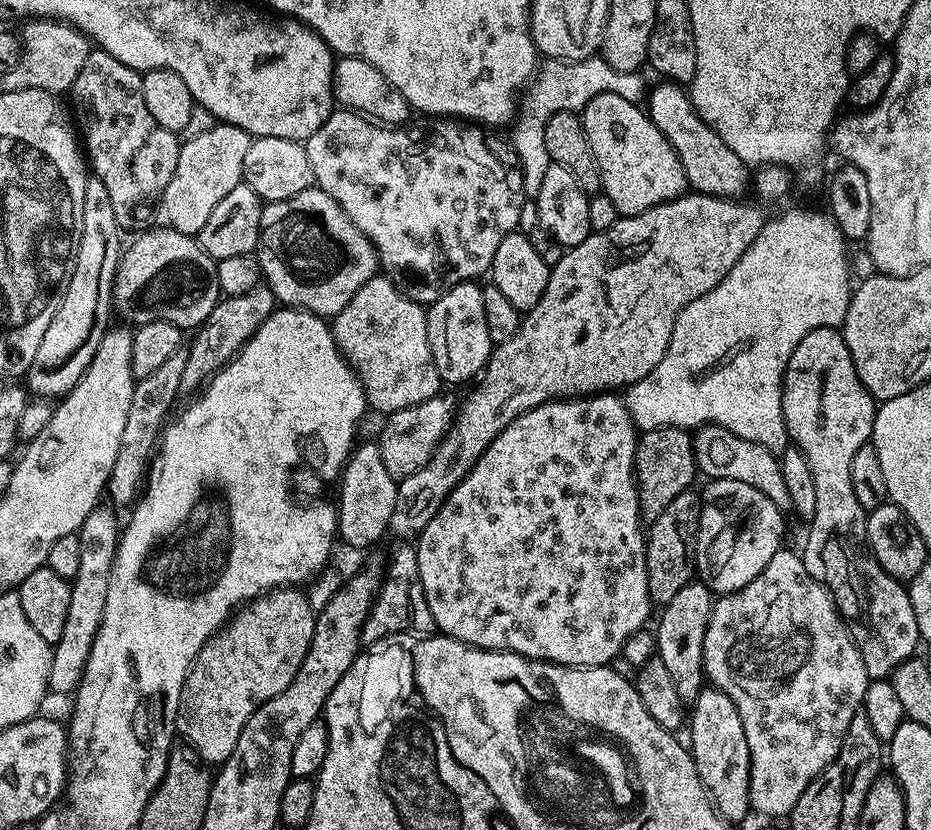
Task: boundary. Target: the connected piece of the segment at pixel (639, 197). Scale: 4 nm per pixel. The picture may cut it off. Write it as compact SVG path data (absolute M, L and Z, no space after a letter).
M598 94L582 109L582 119L586 138L600 171L600 186L603 195L610 198L620 216L637 216L668 200L677 200L685 195L688 179L674 146L658 126L654 126L651 116L640 104L626 102L618 94Z

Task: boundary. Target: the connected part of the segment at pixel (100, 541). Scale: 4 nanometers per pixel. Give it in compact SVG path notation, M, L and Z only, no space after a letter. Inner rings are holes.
M96 506L96 516L87 516L86 522L78 533L81 542L79 570L74 577L70 598L70 610L67 611L66 625L62 637L53 647L49 691L40 703L39 713L48 720L65 721L74 707L71 694L79 687L83 677L84 666L89 660L90 650L100 629L104 616L105 604L108 601L109 578L116 549L119 547L120 532L112 528L117 517L108 516L108 512L100 512Z

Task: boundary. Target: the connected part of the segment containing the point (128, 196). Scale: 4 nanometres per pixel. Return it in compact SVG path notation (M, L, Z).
M92 50L78 70L70 89L72 104L76 107L76 116L84 120L82 144L86 149L87 163L94 176L106 188L110 206L113 207L113 218L121 229L132 228L135 224L142 223L151 214L152 207L155 204L157 207L180 157L181 141L177 133L158 126L158 122L154 122L154 114L146 110L146 98L142 98L143 81L143 75L137 69L118 62L118 58L114 58L108 52Z

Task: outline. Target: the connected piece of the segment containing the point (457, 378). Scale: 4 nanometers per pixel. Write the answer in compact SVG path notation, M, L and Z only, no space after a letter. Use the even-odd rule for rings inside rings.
M465 282L445 287L432 305L427 305L426 334L430 342L430 354L445 385L471 381L484 371L484 365L494 347L482 306L484 293L476 282ZM472 376L472 377L471 377Z

